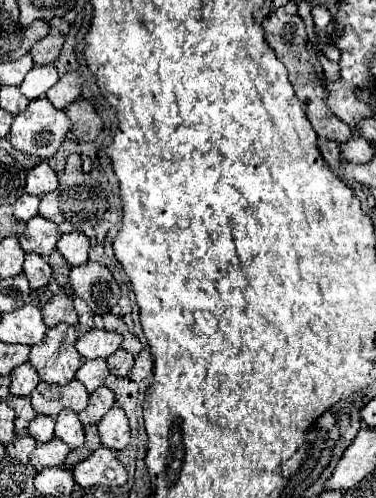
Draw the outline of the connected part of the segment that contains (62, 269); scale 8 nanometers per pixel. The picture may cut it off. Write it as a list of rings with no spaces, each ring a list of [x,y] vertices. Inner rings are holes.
[[[54,250],[54,254],[50,254],[48,256],[48,264],[50,264],[50,268],[52,268],[52,278],[64,288],[64,286],[68,286],[68,272],[70,272],[70,264]]]

